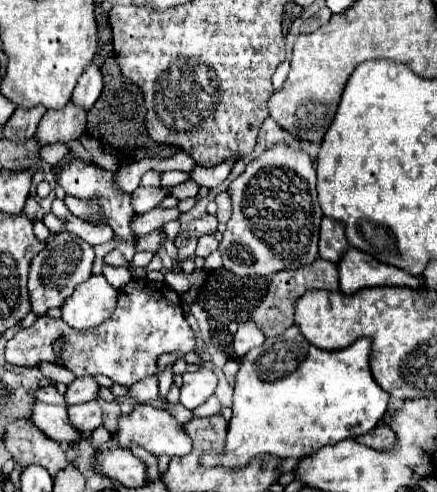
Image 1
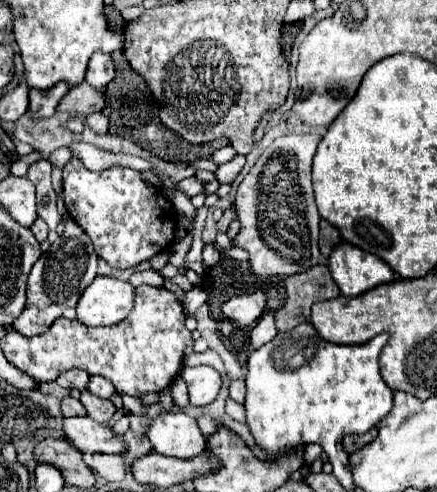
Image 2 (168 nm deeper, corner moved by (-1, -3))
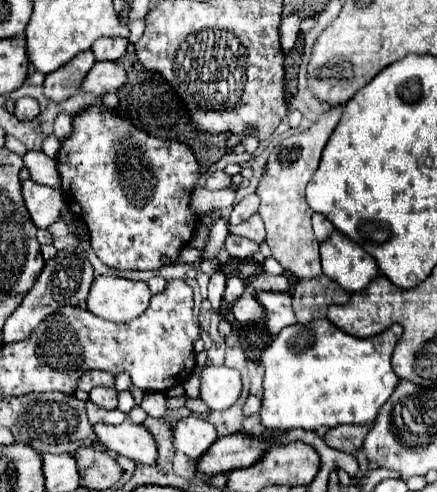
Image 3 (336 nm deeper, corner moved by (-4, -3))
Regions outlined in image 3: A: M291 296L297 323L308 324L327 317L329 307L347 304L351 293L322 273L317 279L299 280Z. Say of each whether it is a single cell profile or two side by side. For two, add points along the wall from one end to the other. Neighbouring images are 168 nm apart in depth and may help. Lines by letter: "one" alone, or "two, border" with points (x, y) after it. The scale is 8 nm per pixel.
A: one

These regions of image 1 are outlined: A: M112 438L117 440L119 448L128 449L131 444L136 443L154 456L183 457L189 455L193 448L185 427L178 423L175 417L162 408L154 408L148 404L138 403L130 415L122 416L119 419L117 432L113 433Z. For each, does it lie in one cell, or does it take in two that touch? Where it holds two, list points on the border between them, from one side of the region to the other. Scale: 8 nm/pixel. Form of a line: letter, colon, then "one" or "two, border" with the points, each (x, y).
A: one

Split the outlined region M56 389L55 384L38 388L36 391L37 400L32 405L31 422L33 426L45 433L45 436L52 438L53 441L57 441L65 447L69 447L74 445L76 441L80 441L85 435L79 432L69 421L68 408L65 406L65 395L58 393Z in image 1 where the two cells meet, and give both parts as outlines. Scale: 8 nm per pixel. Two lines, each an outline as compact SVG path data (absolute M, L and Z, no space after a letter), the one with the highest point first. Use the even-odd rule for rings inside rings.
M55 384L38 388L36 391L37 401L42 401L43 403L48 403L50 405L65 404L65 395L58 393L56 389Z
M35 401L32 405L31 422L41 432L65 447L80 441L83 435L69 421L68 408L63 405L50 405Z

